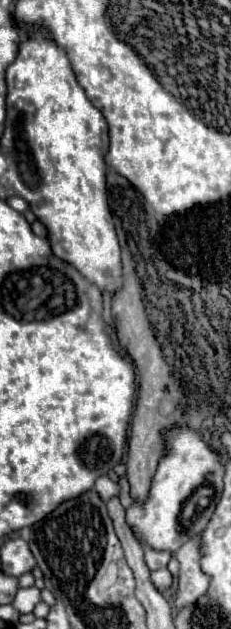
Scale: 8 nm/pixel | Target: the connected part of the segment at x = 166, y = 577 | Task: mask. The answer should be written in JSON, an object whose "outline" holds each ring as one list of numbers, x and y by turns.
{"outline":[[158,569,158,571,152,571,152,583,158,591,166,591,170,585,172,585,172,575,168,569]]}

